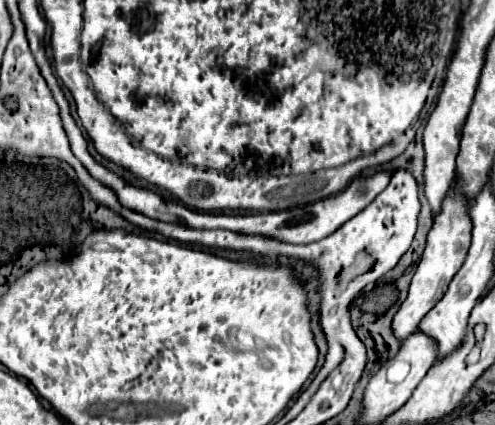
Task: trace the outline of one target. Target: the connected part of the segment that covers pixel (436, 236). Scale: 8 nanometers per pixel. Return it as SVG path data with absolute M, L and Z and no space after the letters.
M448 189L448 195L446 195L446 201L442 203L442 209L434 215L434 225L432 225L432 229L428 233L426 249L422 253L420 265L418 265L414 277L412 277L412 283L410 283L410 293L408 293L406 301L402 303L402 307L398 309L398 313L394 315L392 329L394 329L394 335L400 341L404 337L408 337L412 331L418 329L418 323L422 321L422 317L446 293L450 279L462 267L464 257L468 253L468 247L470 247L470 231L472 231L470 215L466 213L466 209L462 209L462 205L458 205L458 201L454 201L454 197L450 197L450 189Z

